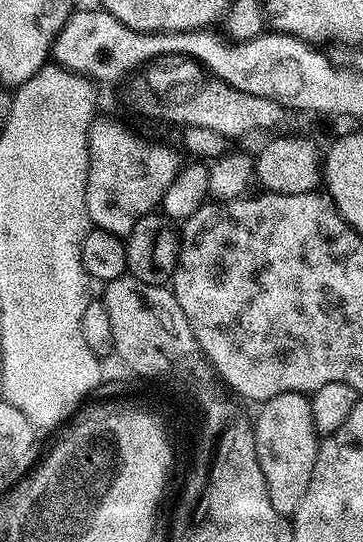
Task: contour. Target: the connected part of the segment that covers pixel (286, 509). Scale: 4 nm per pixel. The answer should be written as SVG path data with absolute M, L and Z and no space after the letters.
M285 391L272 397L257 408L258 420L253 420L256 455L260 457L260 469L264 469L264 481L268 489L268 501L276 513L292 517L300 509L300 500L312 481L312 469L316 469L320 436L312 419L309 398L300 391Z

